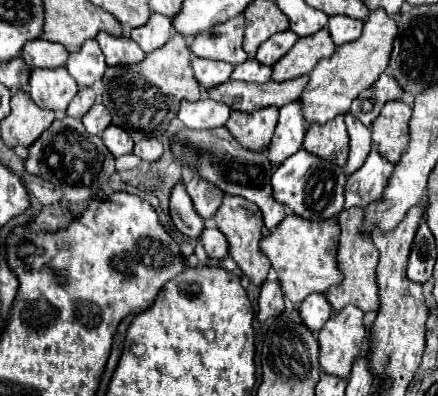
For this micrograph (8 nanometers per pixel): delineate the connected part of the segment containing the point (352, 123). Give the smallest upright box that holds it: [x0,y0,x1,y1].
[344,114,370,174]

